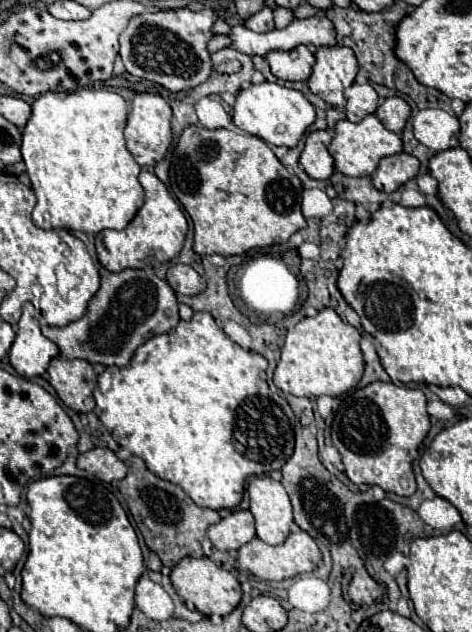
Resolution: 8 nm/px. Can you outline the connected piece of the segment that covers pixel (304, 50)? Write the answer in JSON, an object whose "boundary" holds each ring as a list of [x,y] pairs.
{"boundary":[[[296,46],[294,50],[270,50],[266,54],[272,74],[284,82],[304,82],[312,74],[316,56],[310,46]]]}

